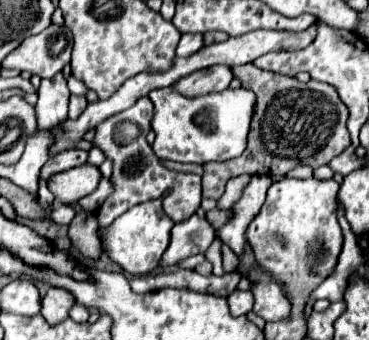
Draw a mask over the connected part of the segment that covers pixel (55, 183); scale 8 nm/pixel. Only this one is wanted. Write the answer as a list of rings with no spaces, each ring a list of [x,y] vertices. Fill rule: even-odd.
[[[84,164],[78,168],[66,170],[62,174],[50,176],[48,188],[56,196],[56,200],[60,200],[62,204],[74,204],[80,198],[84,198],[86,194],[94,192],[100,178],[102,176],[100,176],[100,170],[96,166]]]

